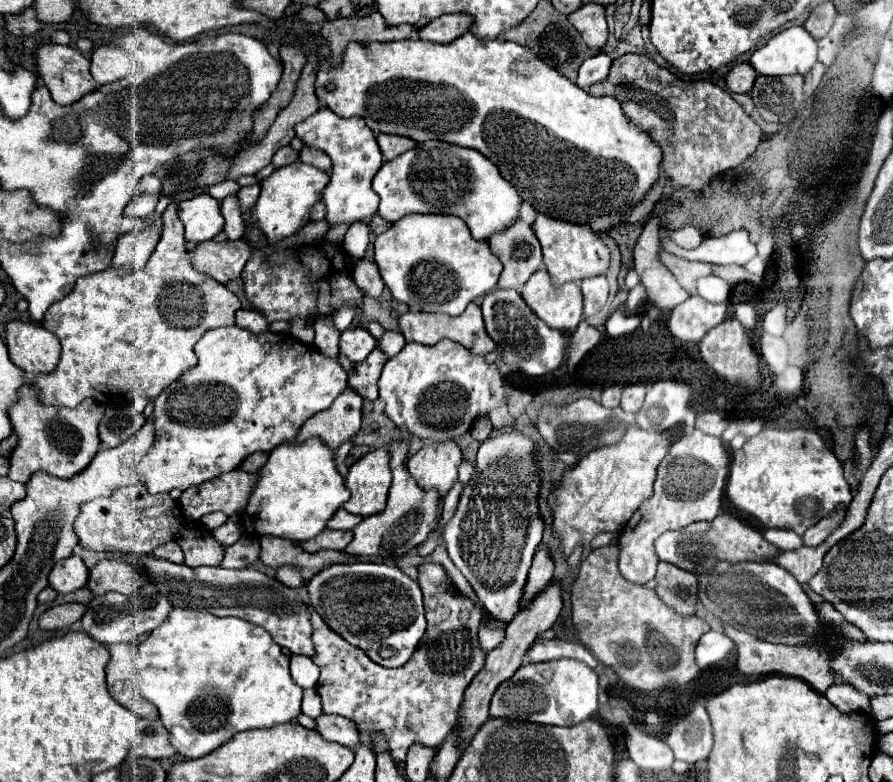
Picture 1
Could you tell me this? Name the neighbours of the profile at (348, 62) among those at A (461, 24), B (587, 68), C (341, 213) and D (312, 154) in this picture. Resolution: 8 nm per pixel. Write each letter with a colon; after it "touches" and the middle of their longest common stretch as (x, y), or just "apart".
A: touches (440, 42)
B: touches (580, 86)
C: touches (349, 117)
D: apart

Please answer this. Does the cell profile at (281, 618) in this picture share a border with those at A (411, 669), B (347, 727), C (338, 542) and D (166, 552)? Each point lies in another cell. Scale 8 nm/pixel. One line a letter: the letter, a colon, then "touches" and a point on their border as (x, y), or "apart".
A: touches (312, 632)
B: apart
C: apart
D: touches (166, 560)

